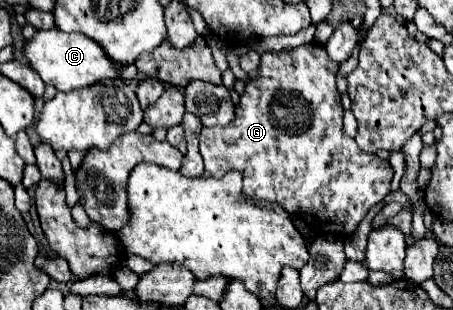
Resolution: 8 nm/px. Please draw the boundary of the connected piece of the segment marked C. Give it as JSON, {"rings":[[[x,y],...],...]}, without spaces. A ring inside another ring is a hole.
{"rings":[[[39,30],[33,38],[27,40],[23,48],[23,56],[29,60],[31,68],[41,76],[45,84],[55,86],[57,90],[79,90],[85,86],[93,86],[105,78],[121,78],[133,80],[137,78],[137,68],[133,64],[125,64],[121,74],[115,70],[115,64],[105,56],[103,48],[81,34],[67,34],[61,30]]]}

